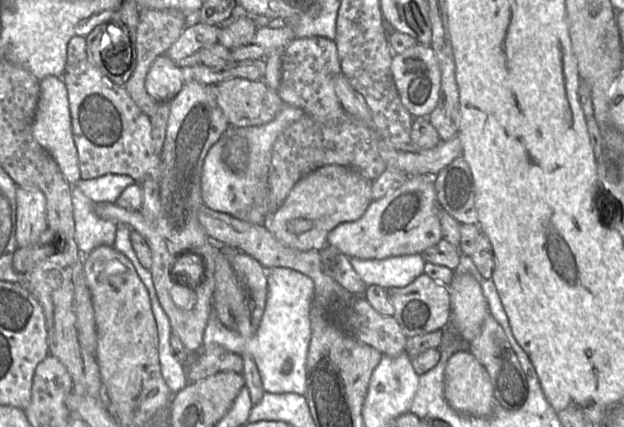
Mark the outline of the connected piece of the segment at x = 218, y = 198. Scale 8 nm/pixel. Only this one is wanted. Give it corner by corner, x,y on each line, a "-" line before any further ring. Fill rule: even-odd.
285,103
269,123
260,126
231,126
211,147
204,160
201,176
201,194
204,205
214,211
227,213
239,220
265,226
268,222
268,216
271,215
269,213
269,175
274,142
282,131
302,118
304,114
302,109
-
234,134
244,137
248,142
249,161
244,172
232,171
223,159
225,141
228,136

